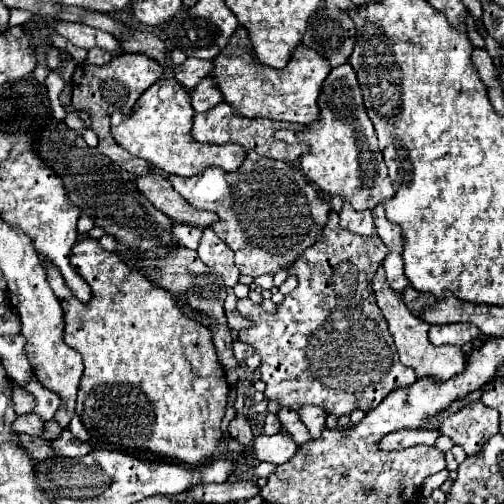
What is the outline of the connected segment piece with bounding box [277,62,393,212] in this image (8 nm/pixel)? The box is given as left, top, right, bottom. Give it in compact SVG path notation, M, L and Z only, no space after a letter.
M349 62L337 66L327 76L319 96L321 118L307 130L277 130L277 138L283 142L305 142L311 150L301 154L301 168L309 182L329 196L341 196L357 212L373 210L377 204L393 196L393 186L387 176L383 156L377 146L373 124L365 112L357 74Z

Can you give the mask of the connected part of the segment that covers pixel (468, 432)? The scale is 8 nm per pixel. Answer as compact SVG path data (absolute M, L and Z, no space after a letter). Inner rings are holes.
M473 402L445 418L439 430L457 442L467 452L467 456L473 456L483 448L487 438L499 432L499 416L481 402Z

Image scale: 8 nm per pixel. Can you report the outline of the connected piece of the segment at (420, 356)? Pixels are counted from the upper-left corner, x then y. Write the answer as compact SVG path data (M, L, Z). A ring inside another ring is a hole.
M383 268L377 270L377 274L373 276L371 286L373 286L373 292L375 292L377 304L379 304L383 316L385 316L385 320L387 320L387 324L389 324L389 332L391 332L391 336L393 336L393 340L395 340L399 358L401 358L401 362L403 362L405 366L411 366L411 368L417 372L419 378L429 376L429 378L433 378L433 380L437 380L437 382L445 382L445 380L449 380L449 378L453 378L453 376L457 376L457 374L461 374L461 372L465 370L465 366L467 366L467 356L465 356L465 352L463 352L459 346L439 346L439 348L435 348L435 346L427 340L429 324L427 324L425 320L413 316L413 314L407 310L407 306L405 306L401 294L397 294L397 292L393 292L393 290L389 288L389 284L387 284L387 280L385 280Z

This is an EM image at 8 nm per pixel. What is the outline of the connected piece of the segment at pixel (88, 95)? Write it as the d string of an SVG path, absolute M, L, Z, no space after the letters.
M121 54L121 56L115 56L109 64L105 66L91 66L87 62L79 64L75 68L75 74L73 74L73 92L71 92L71 104L75 110L81 110L85 114L89 114L91 118L91 128L95 130L95 134L99 136L99 152L109 156L113 162L117 162L121 168L125 168L127 172L131 172L133 176L145 176L147 172L151 172L151 166L143 160L143 158L137 158L137 156L131 156L129 152L125 152L111 136L111 114L113 112L123 112L123 114L129 114L135 106L135 102L139 100L139 96L153 84L161 78L163 74L163 68L147 58L147 56L141 56L141 54Z

